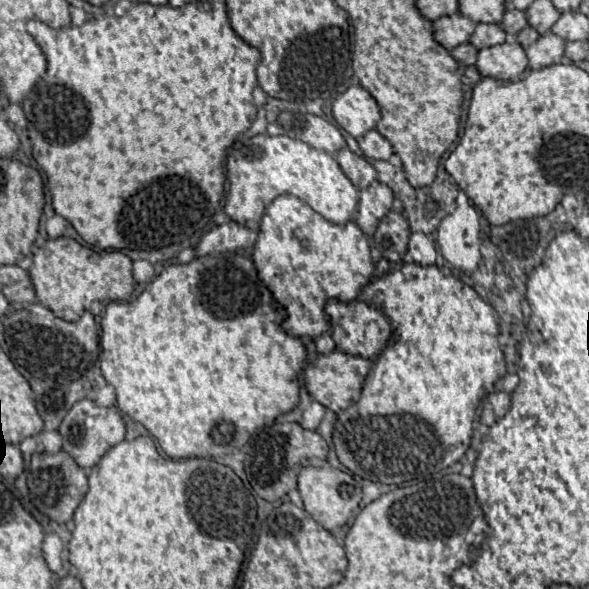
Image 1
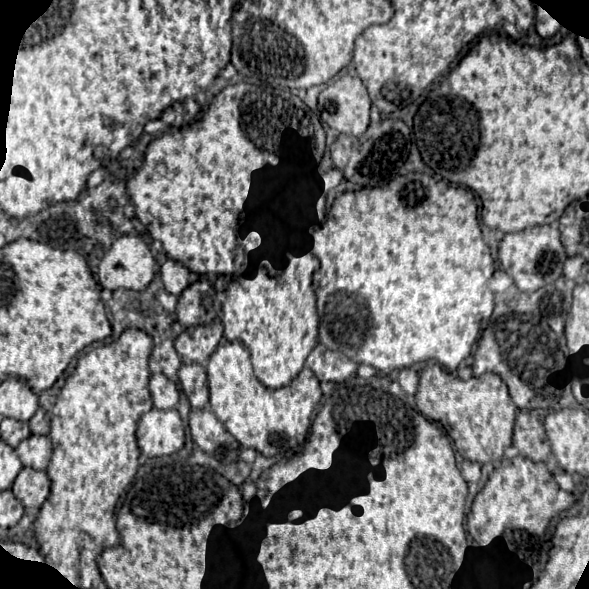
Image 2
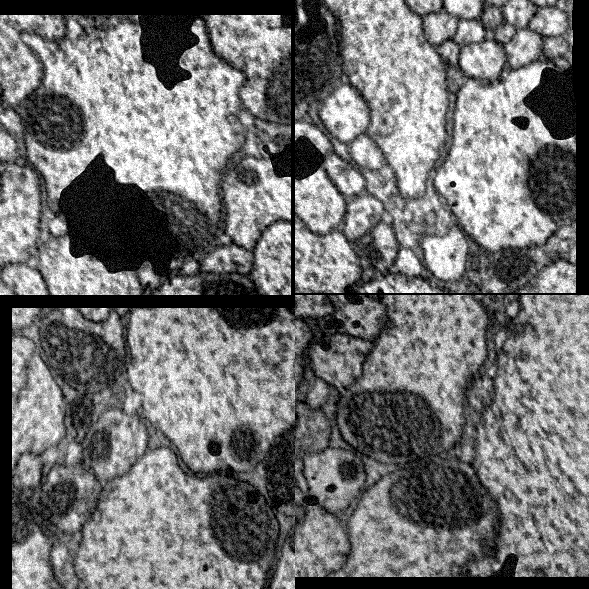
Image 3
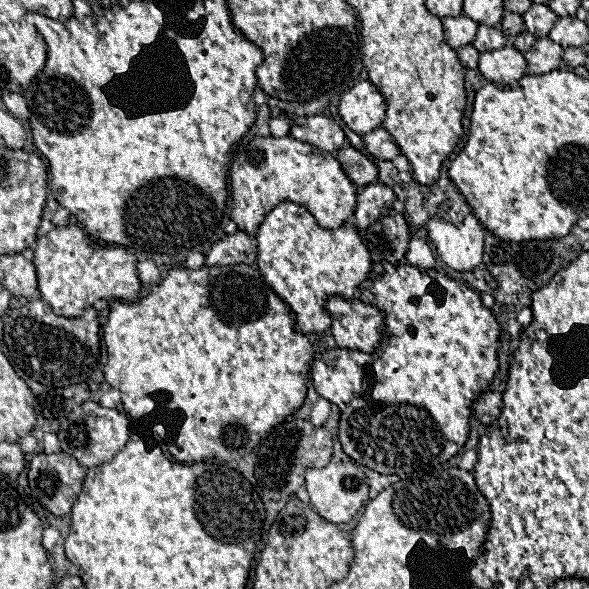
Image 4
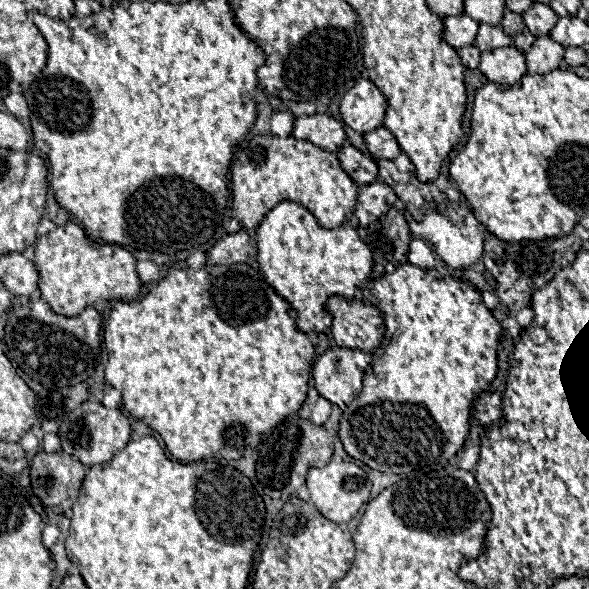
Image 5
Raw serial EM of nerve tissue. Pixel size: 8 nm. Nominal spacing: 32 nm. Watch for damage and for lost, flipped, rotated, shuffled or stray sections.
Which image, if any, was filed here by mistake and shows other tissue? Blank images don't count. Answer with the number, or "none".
none

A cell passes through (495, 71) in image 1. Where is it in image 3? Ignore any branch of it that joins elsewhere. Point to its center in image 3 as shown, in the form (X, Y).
(487, 61)

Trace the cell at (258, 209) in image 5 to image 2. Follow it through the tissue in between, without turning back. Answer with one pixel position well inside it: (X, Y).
(267, 421)

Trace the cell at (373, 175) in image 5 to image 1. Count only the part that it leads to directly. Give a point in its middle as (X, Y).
(359, 172)

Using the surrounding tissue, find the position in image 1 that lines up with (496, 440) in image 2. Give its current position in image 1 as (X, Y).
(45, 266)

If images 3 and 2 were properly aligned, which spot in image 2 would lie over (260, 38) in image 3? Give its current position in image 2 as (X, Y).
(191, 555)

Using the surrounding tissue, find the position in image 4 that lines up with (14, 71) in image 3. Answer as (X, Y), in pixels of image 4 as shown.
(18, 52)

